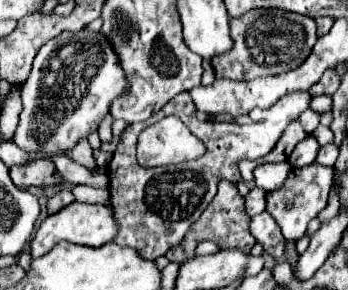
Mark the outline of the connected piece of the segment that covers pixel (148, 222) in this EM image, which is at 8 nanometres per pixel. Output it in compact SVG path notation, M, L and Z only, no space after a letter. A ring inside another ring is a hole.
M306 91L302 93L290 93L284 95L276 105L270 109L252 109L250 111L250 125L240 123L218 123L218 121L198 121L194 115L192 101L188 93L180 93L160 113L156 113L152 119L128 125L122 133L122 141L118 149L112 155L112 161L108 163L108 177L110 177L110 201L114 207L114 219L118 223L118 235L114 237L114 243L120 243L124 247L132 247L140 253L140 257L148 257L150 261L164 255L170 247L178 245L190 225L202 215L202 211L208 207L208 203L216 195L216 185L222 179L228 179L230 183L240 181L238 161L240 159L260 159L272 151L276 141L280 139L286 125L296 121L304 109L310 105L310 95ZM176 115L204 145L206 155L196 161L168 165L160 169L142 169L136 161L136 139L144 125L154 125L156 121Z

